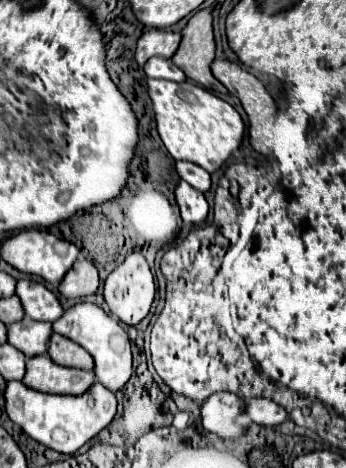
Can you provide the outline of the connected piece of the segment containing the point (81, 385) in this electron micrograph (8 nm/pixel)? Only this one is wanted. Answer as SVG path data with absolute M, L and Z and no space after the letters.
M47 354L33 356L27 360L27 374L23 382L41 392L49 394L85 394L95 382L95 374L89 370L77 370L55 364Z

